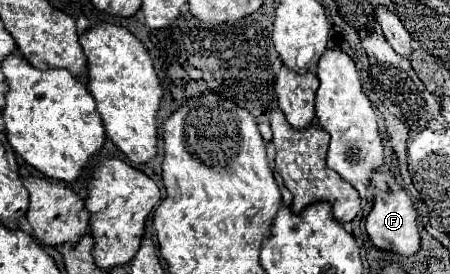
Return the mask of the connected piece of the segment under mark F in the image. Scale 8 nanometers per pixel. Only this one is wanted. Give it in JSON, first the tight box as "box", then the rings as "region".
{"box":[367,191,421,257],"region":[[[375,191],[375,205],[367,217],[367,233],[373,245],[381,251],[397,253],[401,257],[411,257],[419,253],[421,237],[417,231],[417,213],[413,209],[409,195],[405,191],[389,191],[389,193]]]}

